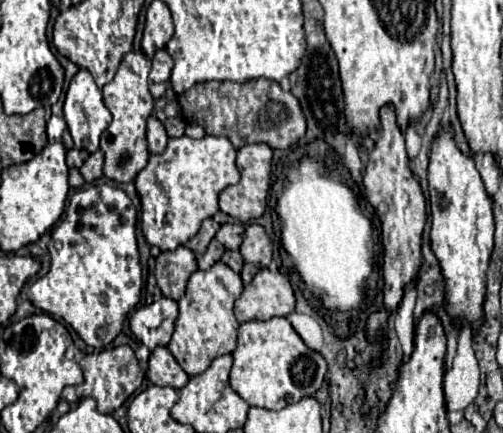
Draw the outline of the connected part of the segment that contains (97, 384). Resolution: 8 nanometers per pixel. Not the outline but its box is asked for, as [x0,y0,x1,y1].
[63,345,145,413]

